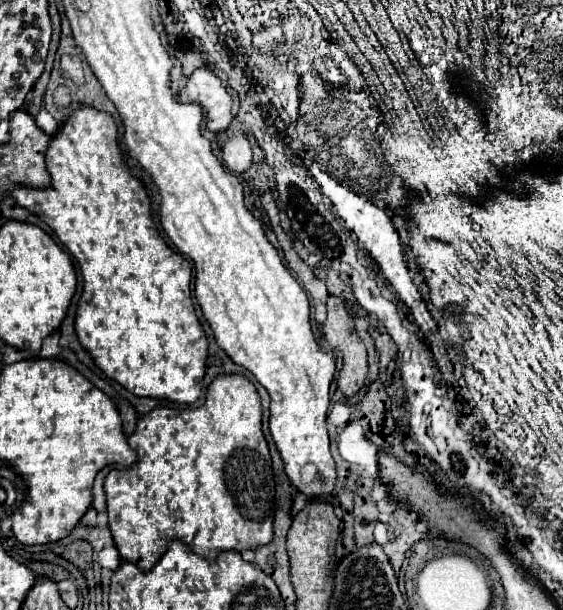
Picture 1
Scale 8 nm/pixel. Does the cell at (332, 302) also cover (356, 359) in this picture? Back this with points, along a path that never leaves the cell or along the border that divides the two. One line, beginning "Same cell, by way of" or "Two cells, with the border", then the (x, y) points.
Same cell, by way of (339, 332)

